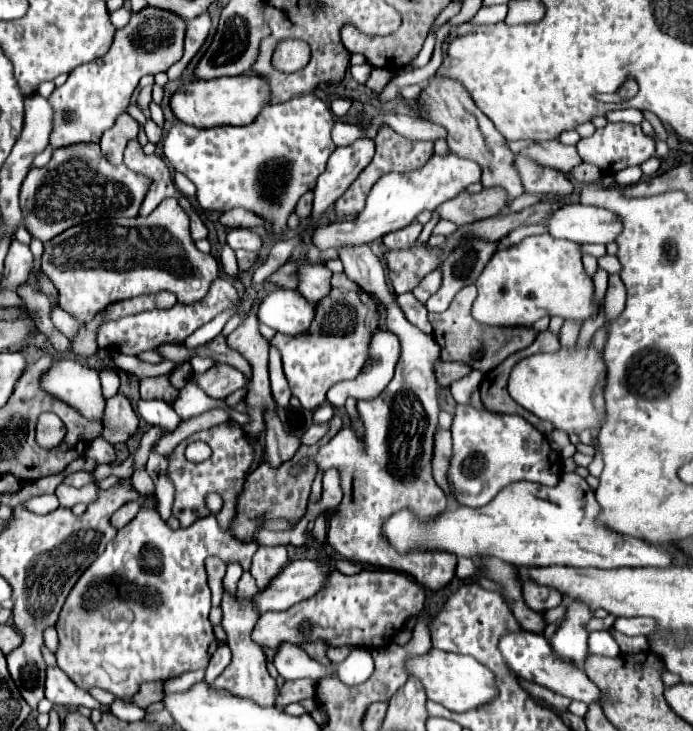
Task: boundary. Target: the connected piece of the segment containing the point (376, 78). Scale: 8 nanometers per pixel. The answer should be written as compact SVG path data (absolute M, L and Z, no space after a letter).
M374 67L370 79L366 81L366 87L370 87L370 89L376 91L376 93L380 93L380 91L390 83L392 77L394 77L392 71L388 71L388 69L376 69L376 67Z

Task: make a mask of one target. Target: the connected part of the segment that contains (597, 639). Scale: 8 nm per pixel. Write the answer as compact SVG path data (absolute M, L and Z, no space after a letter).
M594 631L590 633L590 653L596 655L606 655L606 657L616 657L620 653L618 643L610 635L610 631Z

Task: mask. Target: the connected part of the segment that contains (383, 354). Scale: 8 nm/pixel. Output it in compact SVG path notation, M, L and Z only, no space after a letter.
M378 329L372 339L372 353L370 363L362 369L362 375L358 375L352 381L336 383L328 391L328 403L334 407L344 407L344 401L348 397L354 399L374 399L380 395L380 391L390 383L394 377L396 363L400 359L400 339L392 331Z

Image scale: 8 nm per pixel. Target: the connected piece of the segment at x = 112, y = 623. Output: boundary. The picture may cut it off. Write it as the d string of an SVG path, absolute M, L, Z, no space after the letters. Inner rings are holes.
M142 497L144 505L138 515L118 531L114 541L108 543L106 551L82 573L78 583L72 587L56 623L58 629L58 649L56 661L58 667L82 689L100 687L118 697L136 695L144 681L162 681L178 677L186 671L202 669L208 665L208 645L214 639L212 625L208 619L210 613L210 587L206 581L204 561L206 557L217 556L226 564L240 563L244 571L250 569L250 559L256 553L258 545L236 541L230 533L222 533L216 519L208 515L188 528L172 531L160 515L152 509L154 499ZM156 549L160 557L160 567L150 569L144 563L144 553ZM216 551L232 551L222 556Z

